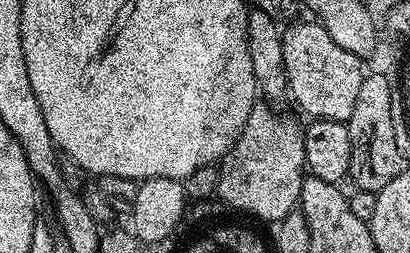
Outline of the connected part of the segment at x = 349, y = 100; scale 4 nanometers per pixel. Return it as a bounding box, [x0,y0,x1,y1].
[282,21,364,123]

